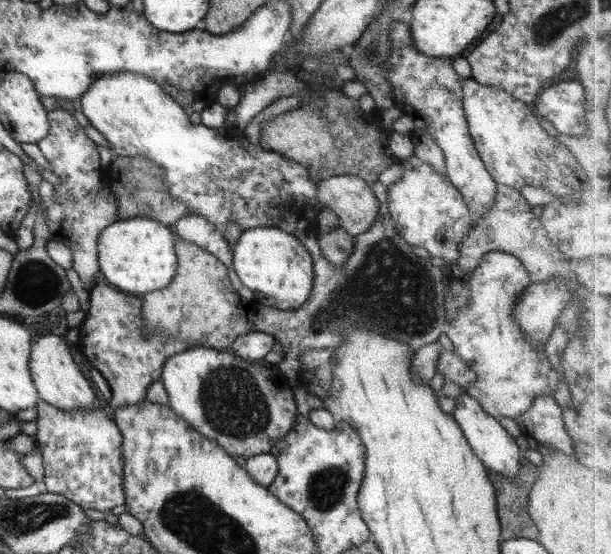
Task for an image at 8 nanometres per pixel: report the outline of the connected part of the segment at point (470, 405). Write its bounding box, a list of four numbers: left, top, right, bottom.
[452,392,523,478]

